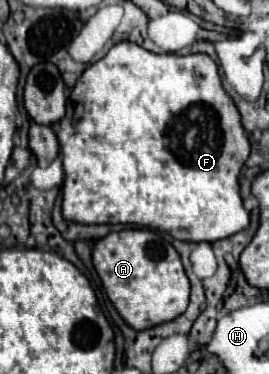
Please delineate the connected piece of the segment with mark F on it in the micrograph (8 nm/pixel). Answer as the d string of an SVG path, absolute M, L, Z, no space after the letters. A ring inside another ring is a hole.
M119 42L115 44L101 60L91 64L75 84L75 88L69 94L67 102L67 114L59 122L61 130L59 134L59 146L63 154L63 170L65 170L65 182L63 182L63 218L69 222L79 224L137 224L147 226L153 230L169 232L173 238L183 242L215 242L229 238L241 230L245 230L251 222L249 212L243 206L241 190L239 190L239 174L243 164L249 158L251 142L247 138L247 132L241 124L241 116L237 106L233 104L231 96L225 92L217 64L207 54L189 54L189 56L175 56L175 54L155 54L139 44L133 42Z

